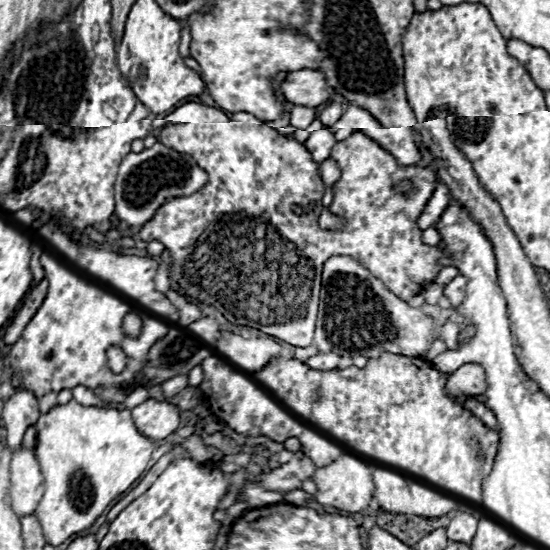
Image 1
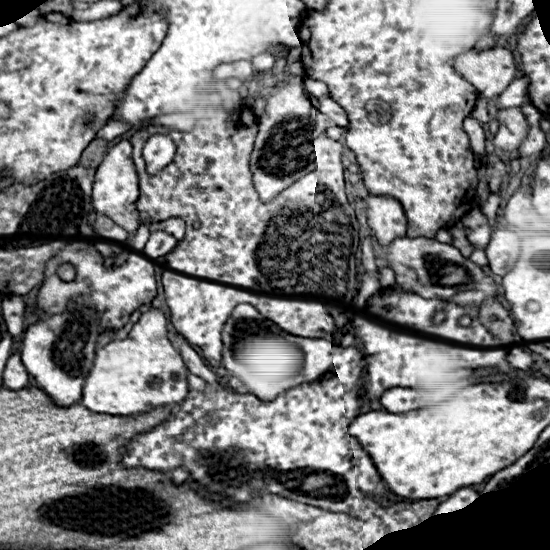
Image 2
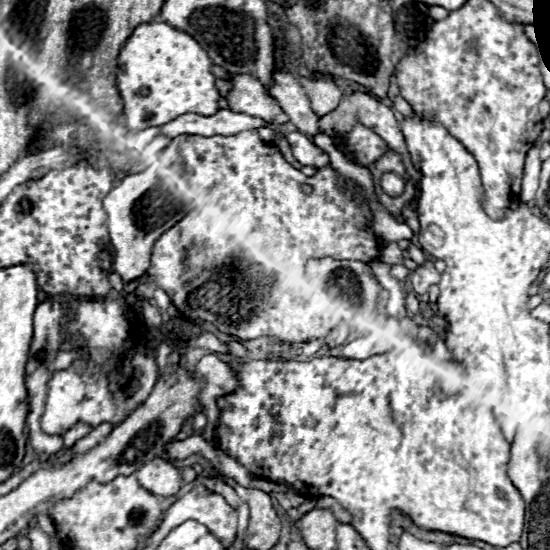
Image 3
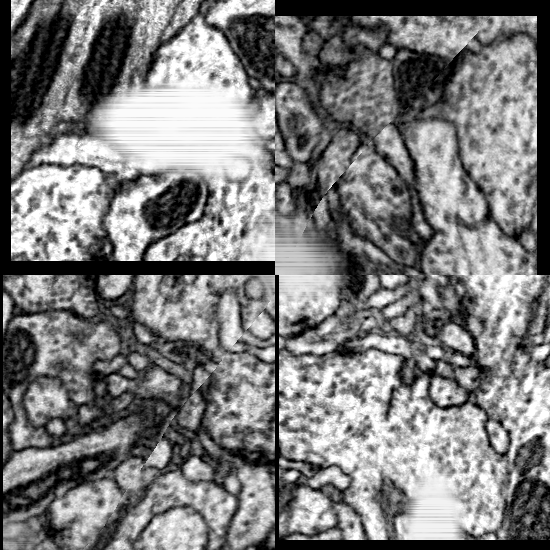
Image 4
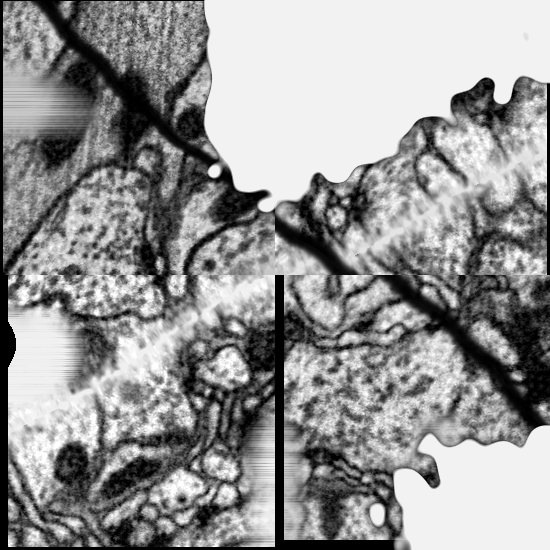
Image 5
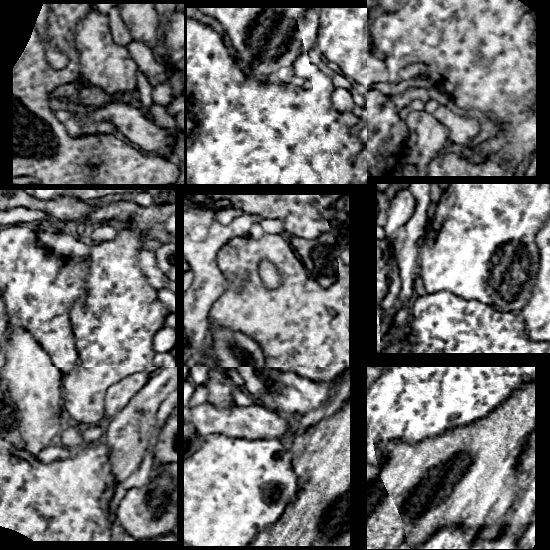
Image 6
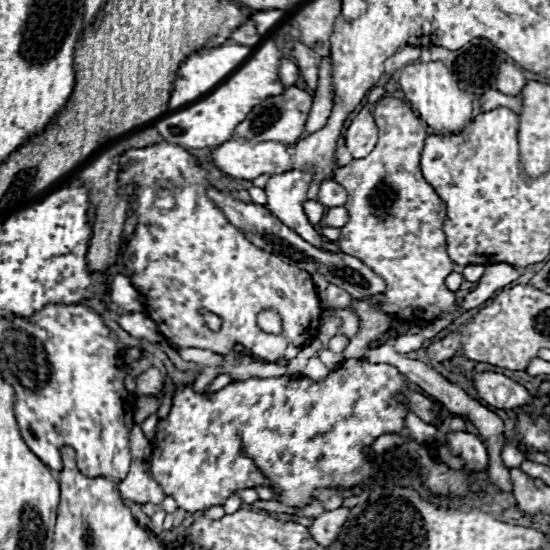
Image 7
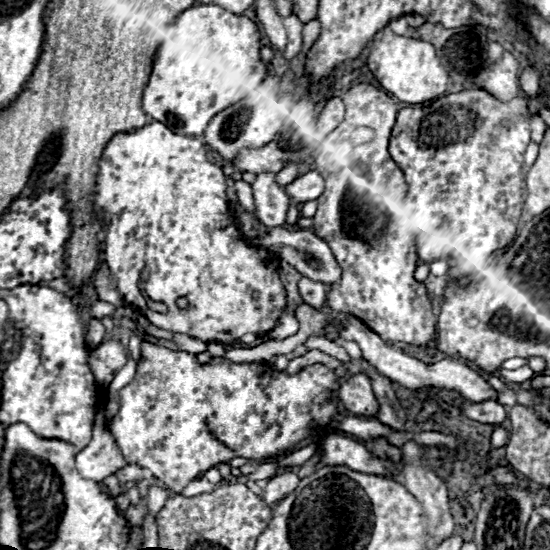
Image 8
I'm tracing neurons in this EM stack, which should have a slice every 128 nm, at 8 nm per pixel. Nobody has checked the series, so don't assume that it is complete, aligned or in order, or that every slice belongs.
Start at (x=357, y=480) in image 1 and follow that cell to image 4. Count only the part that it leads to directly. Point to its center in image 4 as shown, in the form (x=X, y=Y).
(x=312, y=514)

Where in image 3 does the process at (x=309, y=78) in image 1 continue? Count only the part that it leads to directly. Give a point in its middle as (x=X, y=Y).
(x=285, y=88)

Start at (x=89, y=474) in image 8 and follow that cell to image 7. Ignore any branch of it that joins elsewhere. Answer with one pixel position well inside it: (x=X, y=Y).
(x=139, y=487)

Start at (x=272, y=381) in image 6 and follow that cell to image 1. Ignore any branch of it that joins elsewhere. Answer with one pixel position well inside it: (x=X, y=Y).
(x=144, y=180)

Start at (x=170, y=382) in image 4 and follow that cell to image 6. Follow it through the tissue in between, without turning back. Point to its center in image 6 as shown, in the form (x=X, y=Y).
(x=398, y=210)

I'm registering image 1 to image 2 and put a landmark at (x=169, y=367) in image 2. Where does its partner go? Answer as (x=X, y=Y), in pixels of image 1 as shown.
(x=151, y=87)

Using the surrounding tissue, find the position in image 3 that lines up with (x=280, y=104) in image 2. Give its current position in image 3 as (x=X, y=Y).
(x=396, y=302)

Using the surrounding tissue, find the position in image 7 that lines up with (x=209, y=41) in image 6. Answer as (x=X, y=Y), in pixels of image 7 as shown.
(x=443, y=504)

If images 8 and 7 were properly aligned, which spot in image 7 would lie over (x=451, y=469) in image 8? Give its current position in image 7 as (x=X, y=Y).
(x=508, y=471)

